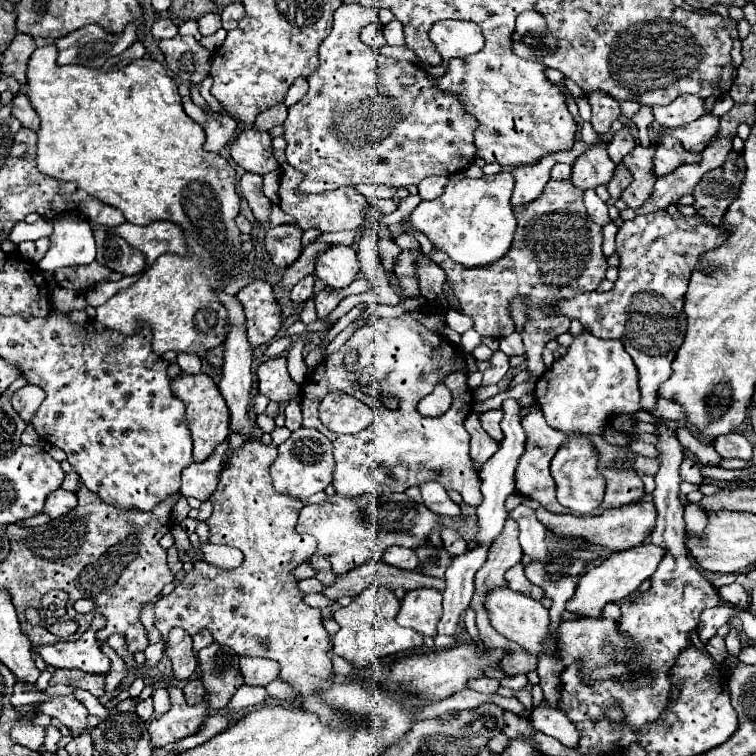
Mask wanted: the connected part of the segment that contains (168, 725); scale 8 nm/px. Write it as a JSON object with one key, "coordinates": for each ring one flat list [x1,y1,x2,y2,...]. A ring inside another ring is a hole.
{"coordinates":[[170,685,168,695,170,695,170,709,164,715,148,721,148,733,154,747,166,747,188,735,198,733,202,723,208,719,212,711,206,699,202,703,188,705,178,685]]}

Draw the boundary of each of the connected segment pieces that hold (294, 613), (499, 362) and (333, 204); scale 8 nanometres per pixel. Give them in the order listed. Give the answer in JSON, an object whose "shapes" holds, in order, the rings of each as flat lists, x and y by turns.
{"shapes":[[[262,439,246,441,242,447,234,449,232,457,228,459,220,483,216,491,210,495,210,501,214,505,214,511,210,519,206,521,210,527,208,543,218,545,232,545,238,547,244,553,244,561,236,569,218,569,202,559,200,547,190,547,188,557,194,563,194,569,186,573,182,579,182,585,176,587,170,595,158,599,156,603,156,619,154,627,160,629,162,641,166,641,170,627,182,627,186,633,194,635,200,629,210,629,214,635,214,641,220,645,228,645,238,655,250,655,250,657,268,657,280,663,280,679,288,681,298,695,302,695,302,705,306,709,312,709,320,715,320,719,332,727,336,725,348,725,346,719,342,719,334,709,324,707,316,699,318,689,326,689,332,673,332,661,328,657,328,651,332,647,328,631,322,627,322,615,318,609,312,609,302,603,302,593,296,589,296,579,290,575,290,571,304,563,316,549,316,539,310,535,298,535,296,533,296,511,302,509,302,501,294,497,286,497,274,491,272,479,270,479,270,465,274,463,278,455,278,447,274,443,264,445]],[[496,351,490,361,478,363,478,367,484,367,482,369,482,373,484,373,482,385,494,385,494,383,498,383,508,373,508,369,510,369,510,357,504,351]],[[274,151,276,157,280,157,280,167,282,167,282,179,280,179,280,207,284,213,292,215,296,219,296,223,302,229,310,229,316,227,320,231,352,231,358,229,364,221,362,213,366,211,366,199,354,189,354,187,340,187,336,191,328,191,328,193,320,193,320,195,296,195,294,189,299,185,304,175,288,163,284,163,284,151]]]}

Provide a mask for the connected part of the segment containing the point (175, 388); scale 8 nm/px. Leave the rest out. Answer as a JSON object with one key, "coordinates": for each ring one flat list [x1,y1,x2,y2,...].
{"coordinates":[[180,373,172,379,172,393,184,401,186,423,194,441,194,461,208,459,214,449,228,437,230,431,230,409,226,407,224,397,220,395,216,383,206,373]]}

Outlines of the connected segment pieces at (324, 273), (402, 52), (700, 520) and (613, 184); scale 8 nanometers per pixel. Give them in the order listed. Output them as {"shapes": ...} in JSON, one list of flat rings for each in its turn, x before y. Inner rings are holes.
{"shapes":[[[330,245,316,257,314,275,326,285,340,289,348,287,360,271,356,251,346,245]],[[386,45,386,47,380,49,380,53,382,53,384,57,392,57,392,59,398,59,398,61,416,63,416,55,414,55,412,49,408,49,406,45,402,45,402,47,390,47,390,45]],[[686,505,684,521,686,521,686,529,700,537,704,533,704,527,708,521,708,511,704,507,698,507,698,505]],[[618,163,616,169,614,169,614,177,612,177,610,183,606,185,610,197,612,197,612,199,618,199,620,193,624,191,624,187,626,187,630,181,632,181,632,175,630,175,628,167,626,167,624,163]]]}

